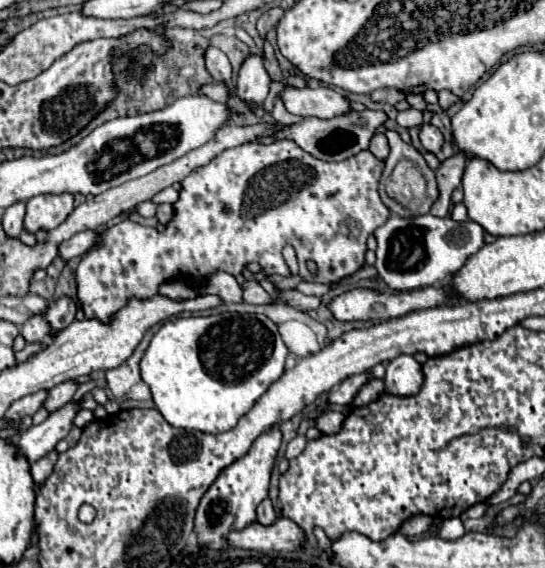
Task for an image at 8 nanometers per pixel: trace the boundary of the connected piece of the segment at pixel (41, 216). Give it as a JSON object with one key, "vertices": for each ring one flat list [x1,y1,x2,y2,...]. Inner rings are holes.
{"vertices":[[41,194,27,200,23,228,31,234,53,230,73,212,73,194]]}

